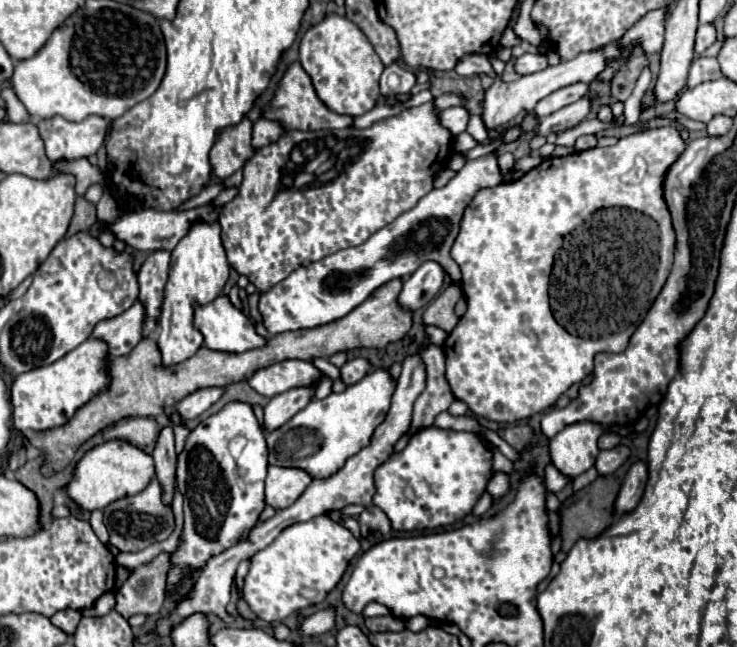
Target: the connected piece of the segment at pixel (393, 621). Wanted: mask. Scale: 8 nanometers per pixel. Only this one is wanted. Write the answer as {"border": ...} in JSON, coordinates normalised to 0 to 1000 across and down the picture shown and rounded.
{"border":[[[522,951],[522,954],[503,954],[503,957],[495,957],[495,966],[501,975],[541,975],[547,972],[547,960],[536,951]]]}

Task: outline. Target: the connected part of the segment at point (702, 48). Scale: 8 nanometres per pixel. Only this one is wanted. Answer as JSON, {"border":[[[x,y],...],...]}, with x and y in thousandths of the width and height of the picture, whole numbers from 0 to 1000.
{"border":[[[967,36],[959,39],[948,39],[946,45],[946,66],[943,66],[943,82],[951,85],[959,79],[959,73],[965,73],[973,63],[973,42]]]}

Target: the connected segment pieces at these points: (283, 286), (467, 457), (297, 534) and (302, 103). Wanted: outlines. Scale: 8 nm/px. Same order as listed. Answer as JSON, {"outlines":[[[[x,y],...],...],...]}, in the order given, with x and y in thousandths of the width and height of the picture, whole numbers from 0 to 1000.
{"outlines":[[[[674,236],[634,249],[604,289],[579,298],[560,323],[544,329],[531,348],[506,360],[493,379],[463,385],[446,397],[438,397],[436,403],[406,413],[368,450],[354,453],[351,481],[357,487],[360,505],[373,518],[392,509],[422,509],[463,493],[490,471],[512,444],[531,431],[547,431],[558,425],[577,403],[598,406],[609,428],[623,434],[626,416],[612,400],[609,388],[623,360],[628,323],[650,292],[672,289],[680,280]]],[[[579,660],[566,666],[555,679],[547,700],[533,700],[520,719],[514,719],[514,725],[509,728],[512,762],[506,768],[506,777],[528,799],[533,818],[539,821],[604,815],[617,805],[626,805],[631,796],[642,790],[664,740],[666,740],[666,700],[661,700],[655,682],[650,682],[642,669],[617,669]]],[[[433,796],[400,808],[341,861],[341,879],[330,901],[330,926],[357,960],[384,960],[395,947],[436,932],[444,917],[463,898],[474,867],[490,852],[487,833],[455,808],[446,796]]],[[[400,97],[389,113],[387,119],[381,122],[381,131],[368,156],[368,162],[360,168],[360,181],[362,184],[376,184],[381,187],[381,193],[392,202],[392,199],[408,199],[408,202],[417,202],[417,199],[465,199],[465,196],[474,196],[479,190],[479,181],[476,178],[460,178],[455,172],[449,172],[427,144],[427,134],[422,128],[422,119],[408,107],[403,104],[406,97]]]]}

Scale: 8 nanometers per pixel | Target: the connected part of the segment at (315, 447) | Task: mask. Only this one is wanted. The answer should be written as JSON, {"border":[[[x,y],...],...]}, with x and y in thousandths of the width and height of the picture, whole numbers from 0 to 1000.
{"border":[[[514,567],[501,573],[482,595],[474,595],[465,607],[449,607],[436,620],[425,617],[384,660],[362,669],[365,719],[406,722],[422,737],[446,737],[471,706],[479,706],[503,685],[509,663],[525,645],[536,598],[539,589],[531,583],[528,570]]]}

